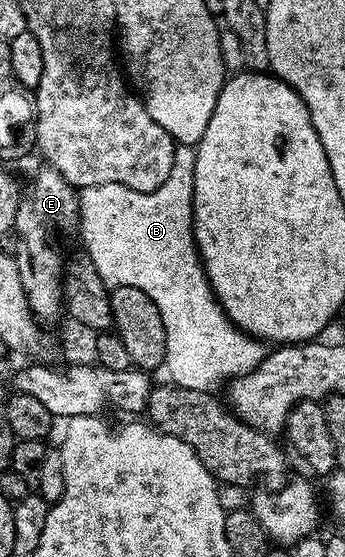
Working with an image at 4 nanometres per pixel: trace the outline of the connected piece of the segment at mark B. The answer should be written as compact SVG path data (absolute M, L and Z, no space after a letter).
M177 144L175 162L171 174L159 190L140 192L118 184L104 184L80 189L79 233L83 251L95 262L99 278L103 278L106 288L112 290L119 286L135 286L143 290L147 298L155 302L167 330L167 354L164 371L169 371L168 379L187 390L213 392L234 376L242 376L255 370L263 362L267 351L266 345L256 336L241 331L232 324L221 309L209 279L205 277L205 267L201 265L201 256L197 253L197 243L193 237L193 190L195 188L196 147Z

